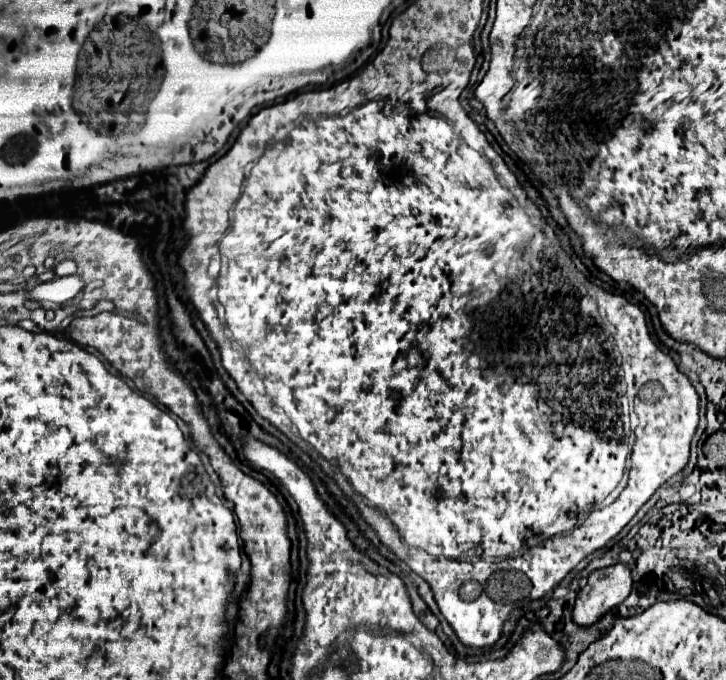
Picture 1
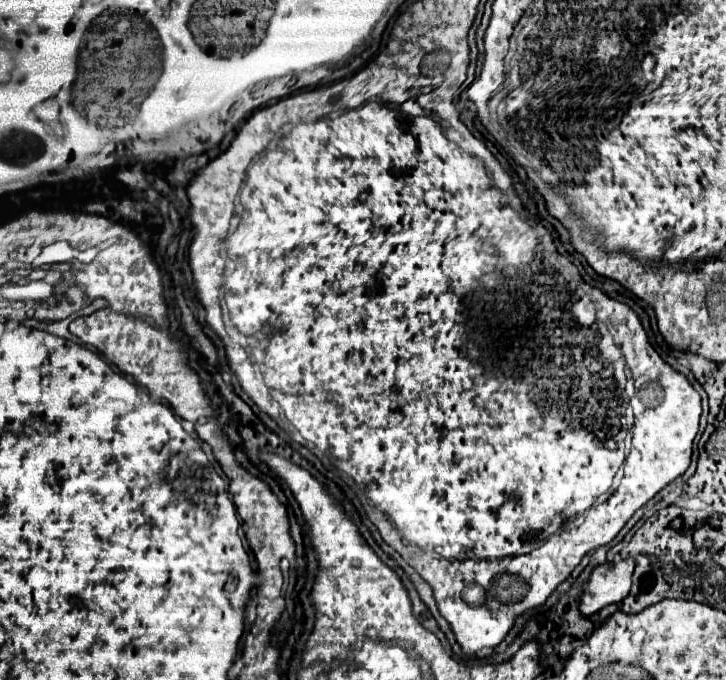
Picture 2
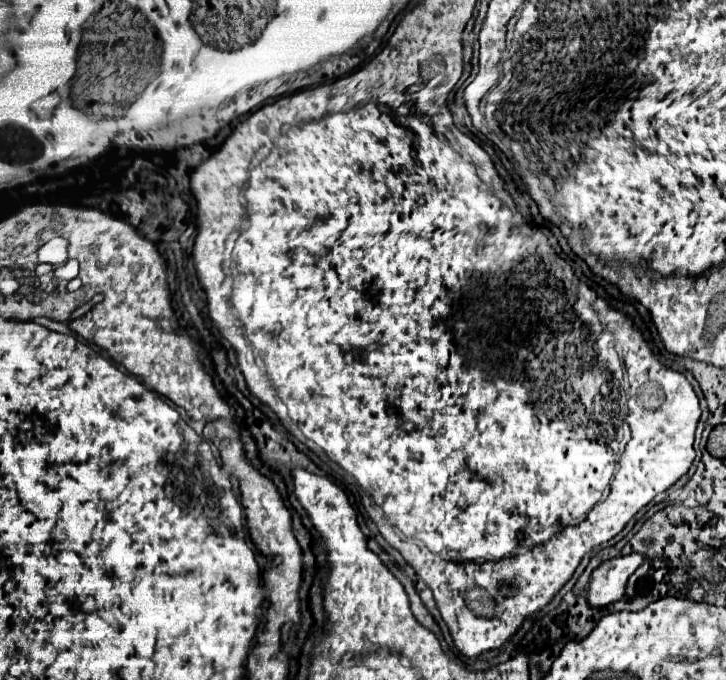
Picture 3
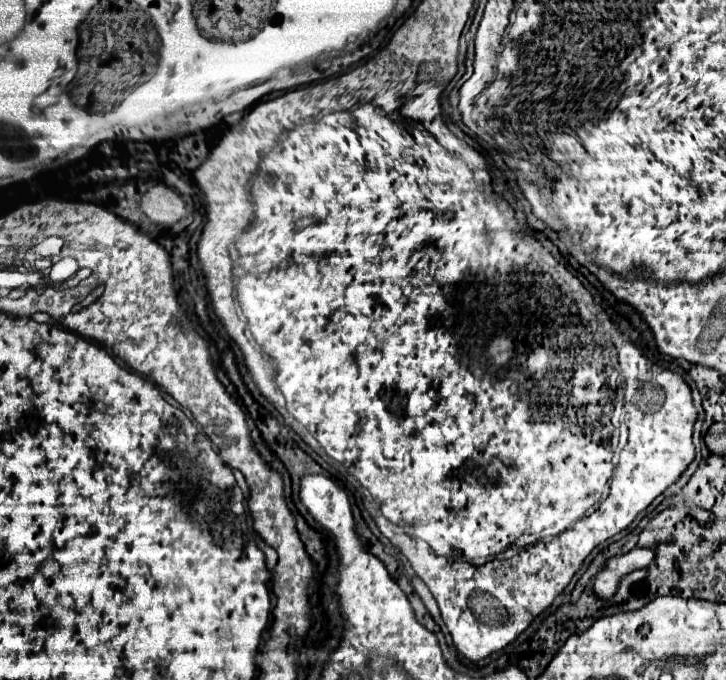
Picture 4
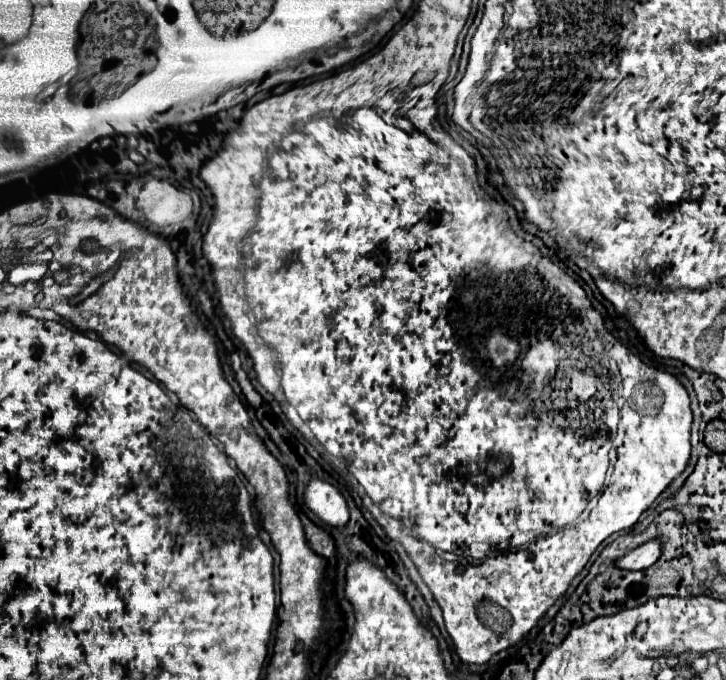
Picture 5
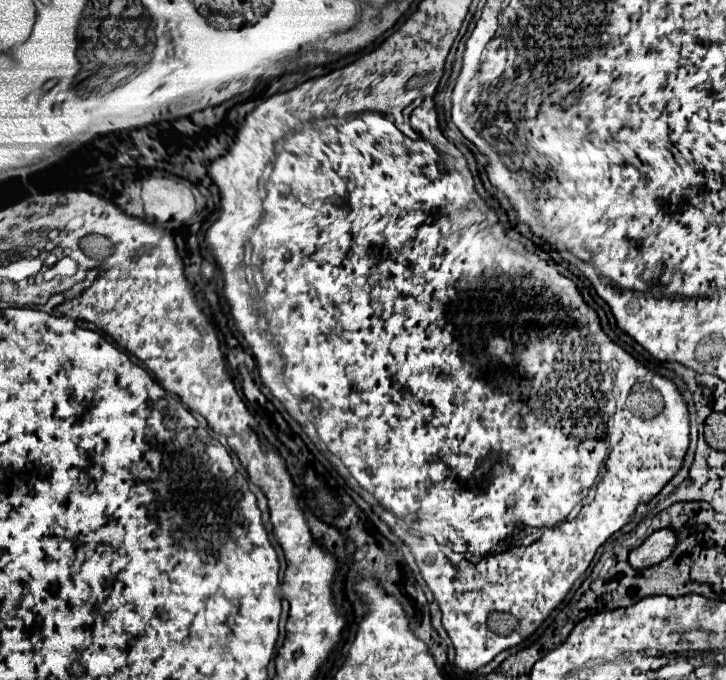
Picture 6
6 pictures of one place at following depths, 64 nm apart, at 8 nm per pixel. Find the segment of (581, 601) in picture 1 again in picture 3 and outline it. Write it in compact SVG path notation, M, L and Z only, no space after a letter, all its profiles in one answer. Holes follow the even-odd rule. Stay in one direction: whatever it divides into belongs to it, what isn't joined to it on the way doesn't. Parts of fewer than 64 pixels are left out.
M632 552L626 556L616 556L606 562L602 562L594 572L590 580L588 590L588 602L592 606L606 606L622 598L624 584L628 582L628 576L644 564L646 556Z

